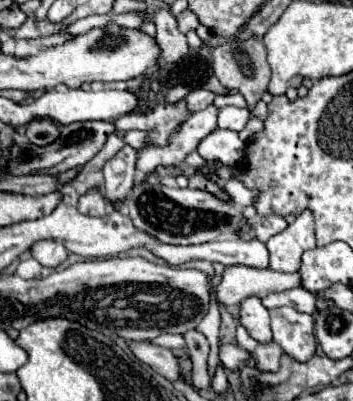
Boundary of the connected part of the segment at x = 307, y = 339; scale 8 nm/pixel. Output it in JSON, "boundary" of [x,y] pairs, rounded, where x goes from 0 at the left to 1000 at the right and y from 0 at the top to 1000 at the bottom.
{"boundary":[[[819,763],[762,773],[773,848],[836,898],[864,903],[892,883],[887,793]]]}

